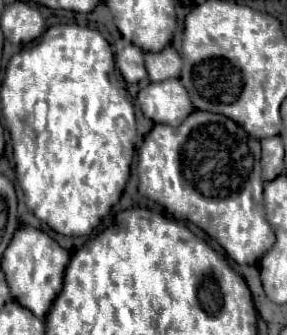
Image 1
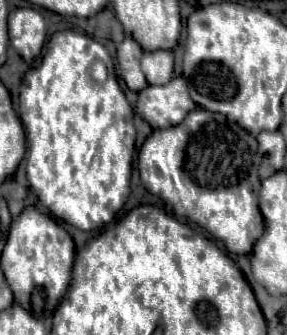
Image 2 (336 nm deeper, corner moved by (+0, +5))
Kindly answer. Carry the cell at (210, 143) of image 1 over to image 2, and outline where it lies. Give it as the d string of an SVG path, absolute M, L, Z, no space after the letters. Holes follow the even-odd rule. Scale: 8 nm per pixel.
M201 107L177 127L155 129L139 151L139 173L147 191L161 197L178 220L201 225L235 255L249 255L265 229L259 211L259 165L257 139L229 125L225 115Z

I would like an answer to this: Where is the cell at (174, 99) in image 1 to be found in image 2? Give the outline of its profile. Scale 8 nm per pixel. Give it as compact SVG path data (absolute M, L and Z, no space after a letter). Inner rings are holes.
M173 77L165 85L149 85L139 93L137 113L153 127L165 129L179 125L189 111L195 109L195 103L185 89L183 77Z

